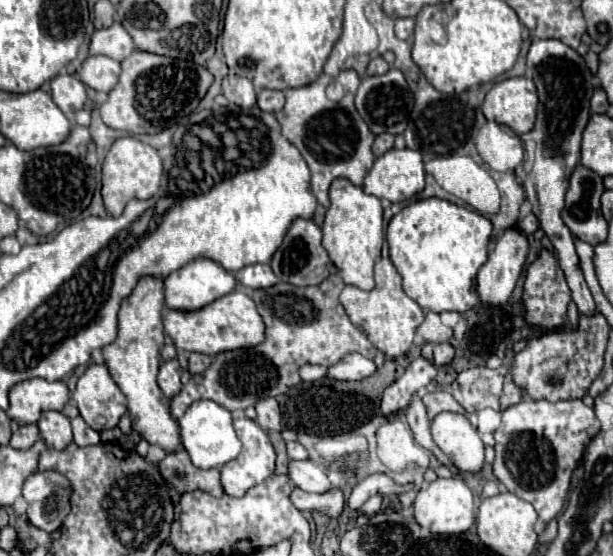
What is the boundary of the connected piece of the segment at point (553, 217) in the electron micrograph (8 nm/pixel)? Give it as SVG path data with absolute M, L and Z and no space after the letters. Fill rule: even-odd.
M534 39L526 57L526 65L534 75L534 85L538 89L540 105L538 105L538 119L534 129L520 137L524 145L528 141L536 143L530 175L524 175L524 191L528 195L528 201L532 203L532 209L540 221L540 227L544 229L544 233L554 245L558 265L566 275L568 287L572 291L572 299L578 305L578 311L584 315L594 315L596 305L584 281L584 273L580 269L580 259L574 249L574 235L570 233L570 229L564 225L560 217L560 211L564 207L564 193L568 189L568 177L580 159L580 141L582 141L582 131L590 117L590 97L594 91L594 75L590 75L590 71L586 69L584 59L558 39Z

